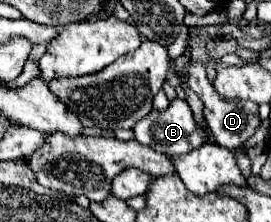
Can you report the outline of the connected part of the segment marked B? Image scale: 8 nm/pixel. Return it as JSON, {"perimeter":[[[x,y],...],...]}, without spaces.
{"perimeter":[[[175,98],[169,102],[169,106],[159,112],[159,110],[151,110],[145,118],[141,118],[135,126],[133,126],[133,138],[139,142],[139,144],[145,144],[149,148],[153,148],[155,152],[161,152],[161,154],[169,154],[169,156],[175,156],[175,154],[187,154],[199,146],[203,146],[209,138],[207,130],[201,130],[195,120],[193,120],[193,112],[189,108],[189,104],[181,98]]]}

